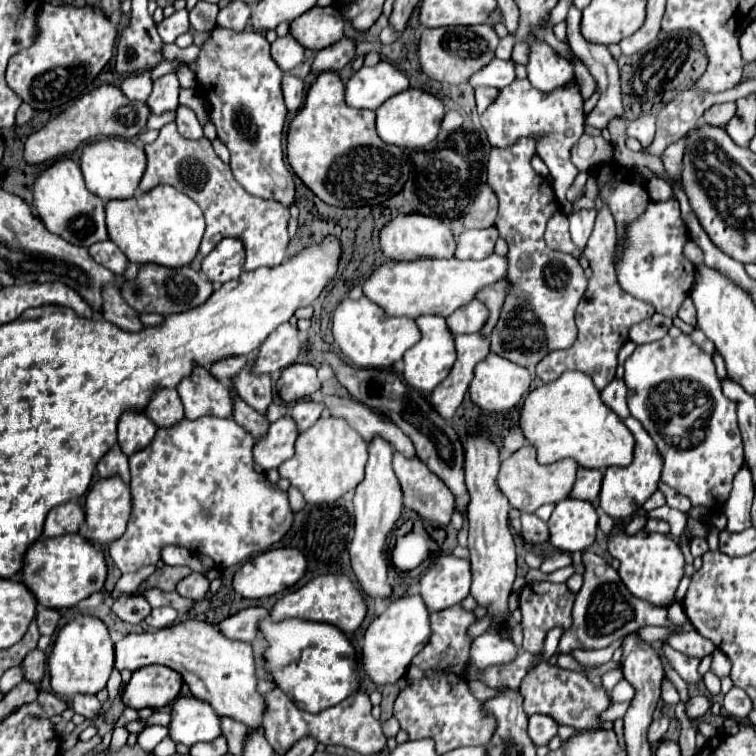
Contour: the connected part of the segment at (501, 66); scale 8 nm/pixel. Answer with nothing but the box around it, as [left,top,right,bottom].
[470,59,516,87]

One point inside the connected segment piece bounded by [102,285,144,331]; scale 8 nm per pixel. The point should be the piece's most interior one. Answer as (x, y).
(114, 308)

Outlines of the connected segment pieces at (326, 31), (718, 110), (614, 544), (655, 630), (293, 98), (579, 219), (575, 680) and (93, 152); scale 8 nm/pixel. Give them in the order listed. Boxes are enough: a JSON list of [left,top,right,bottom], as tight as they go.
[[290,7,344,51],[704,103,736,129],[608,531,684,607],[638,626,674,644],[282,75,304,113],[568,209,598,249],[520,659,610,729],[80,137,146,201]]

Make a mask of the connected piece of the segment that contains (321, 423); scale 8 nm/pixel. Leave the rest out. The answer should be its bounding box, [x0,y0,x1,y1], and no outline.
[278,417,368,503]

